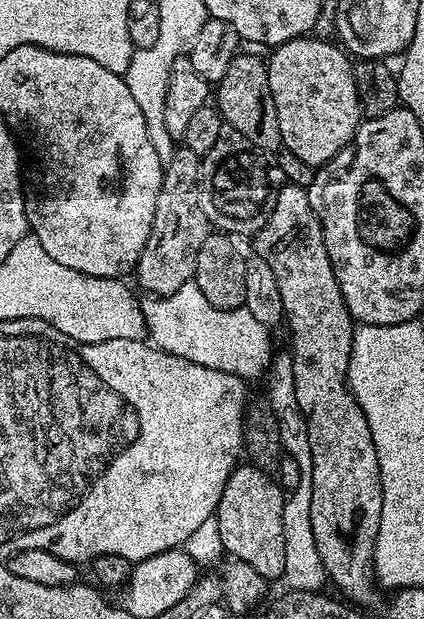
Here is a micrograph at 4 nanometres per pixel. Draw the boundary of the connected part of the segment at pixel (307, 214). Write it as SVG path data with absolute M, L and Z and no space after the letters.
M285 183L278 190L272 205L266 223L252 240L252 250L263 261L267 261L267 265L271 265L271 273L275 273L275 282L283 297L284 322L289 323L289 331L293 334L291 354L294 361L295 396L306 419L311 443L311 530L315 532L315 549L319 549L328 582L334 583L346 600L365 599L375 588L373 546L381 520L381 470L379 457L375 453L375 441L371 441L371 425L367 425L363 409L359 409L355 397L349 391L349 362L355 320L349 315L339 281L328 259L321 223L311 209L308 190L293 183Z

